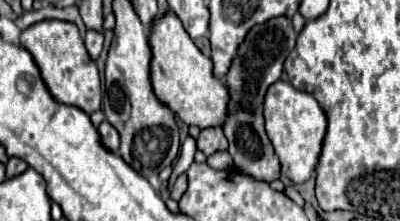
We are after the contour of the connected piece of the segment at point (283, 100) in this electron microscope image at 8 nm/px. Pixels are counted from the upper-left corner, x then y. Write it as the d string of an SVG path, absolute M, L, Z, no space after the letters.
M275 81L263 101L263 117L265 117L265 131L275 147L275 155L281 161L283 175L287 175L293 183L303 183L315 171L319 149L323 145L323 133L327 131L327 119L315 97L307 91L295 89L287 81Z

